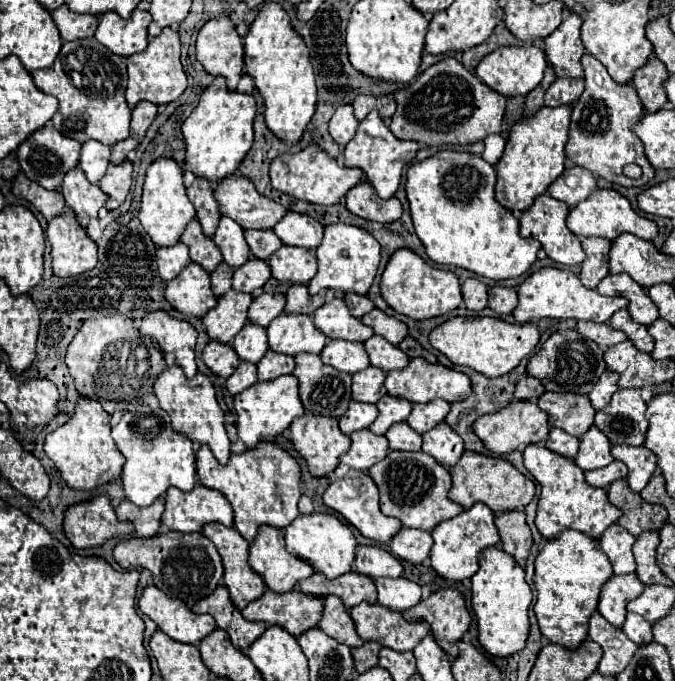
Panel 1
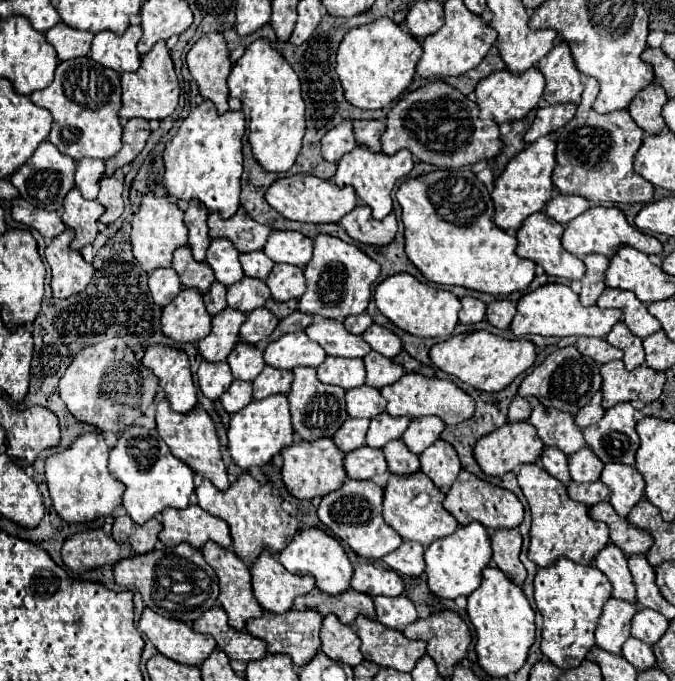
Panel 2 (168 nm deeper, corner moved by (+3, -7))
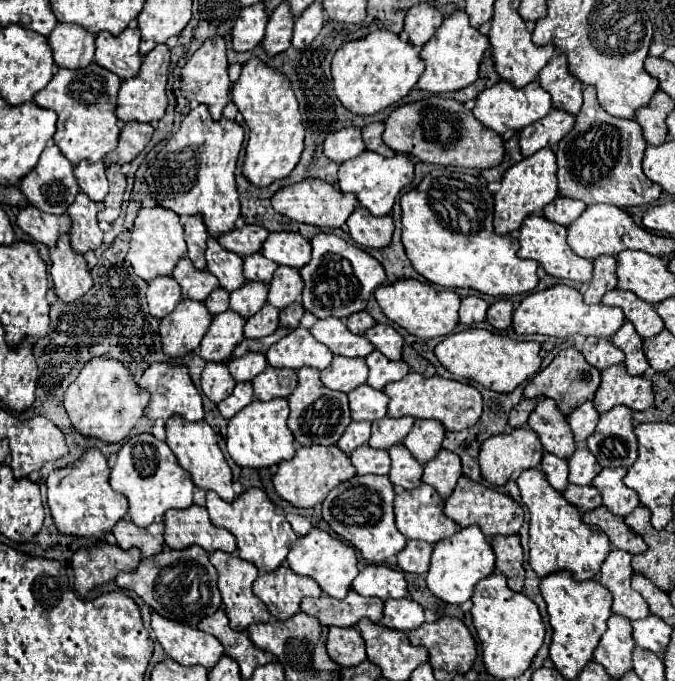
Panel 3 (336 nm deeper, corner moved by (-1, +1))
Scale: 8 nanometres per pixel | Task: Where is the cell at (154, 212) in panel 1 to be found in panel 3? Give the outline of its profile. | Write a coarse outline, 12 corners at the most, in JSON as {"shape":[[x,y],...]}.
{"shape":[[140,209],[128,259],[144,281],[186,257],[180,217]]}

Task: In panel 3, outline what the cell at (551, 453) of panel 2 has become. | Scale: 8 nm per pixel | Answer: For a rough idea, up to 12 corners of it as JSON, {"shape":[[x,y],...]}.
{"shape":[[544,453],[540,471],[548,483],[568,487],[568,461]]}

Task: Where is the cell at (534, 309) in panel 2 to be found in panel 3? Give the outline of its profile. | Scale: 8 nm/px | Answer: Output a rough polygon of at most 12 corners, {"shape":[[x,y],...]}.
{"shape":[[554,285],[522,299],[520,335],[610,339],[618,307],[586,305],[580,291]]}

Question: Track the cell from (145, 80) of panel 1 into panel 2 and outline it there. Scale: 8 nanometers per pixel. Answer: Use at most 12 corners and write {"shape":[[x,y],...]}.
{"shape":[[166,43],[122,75],[122,123],[166,119],[180,81]]}

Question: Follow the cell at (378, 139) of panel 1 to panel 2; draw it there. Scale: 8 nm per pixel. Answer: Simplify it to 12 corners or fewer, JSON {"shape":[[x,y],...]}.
{"shape":[[356,145],[338,161],[336,185],[384,219],[396,181],[412,171],[408,149],[396,155]]}

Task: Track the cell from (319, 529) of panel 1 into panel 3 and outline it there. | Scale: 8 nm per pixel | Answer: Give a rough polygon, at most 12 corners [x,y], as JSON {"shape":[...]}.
{"shape":[[322,529],[298,537],[288,567],[344,599],[358,575],[354,549]]}

